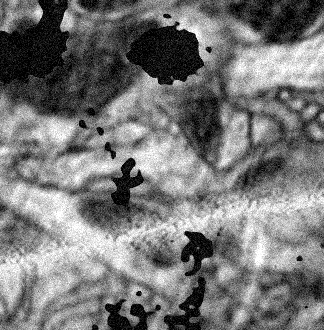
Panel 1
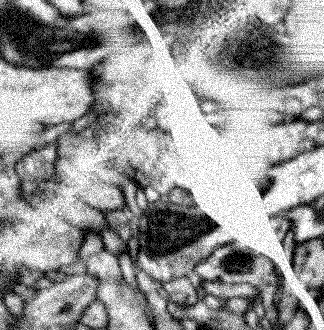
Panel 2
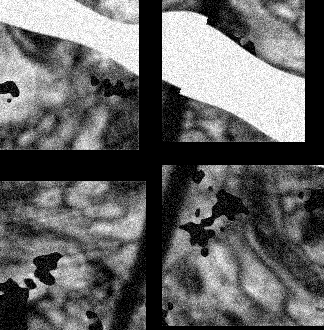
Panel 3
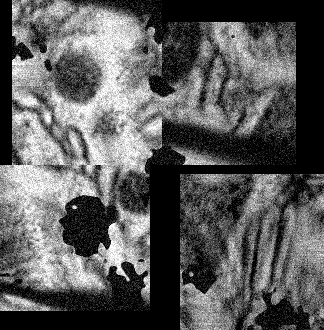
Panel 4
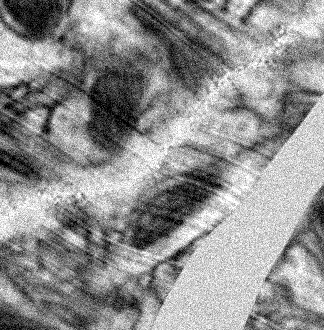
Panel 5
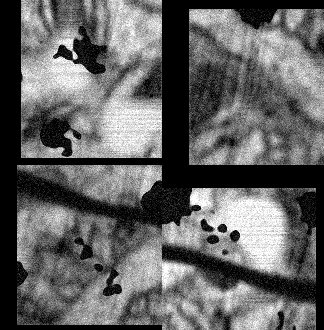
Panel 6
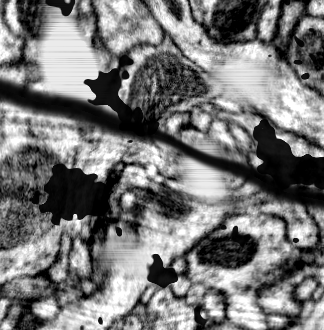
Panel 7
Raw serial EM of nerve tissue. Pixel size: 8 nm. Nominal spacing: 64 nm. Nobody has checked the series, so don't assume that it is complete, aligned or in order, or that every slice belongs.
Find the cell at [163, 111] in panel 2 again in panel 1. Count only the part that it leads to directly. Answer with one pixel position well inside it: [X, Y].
[158, 118]

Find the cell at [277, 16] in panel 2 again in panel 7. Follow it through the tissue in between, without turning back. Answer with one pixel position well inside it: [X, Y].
[268, 26]

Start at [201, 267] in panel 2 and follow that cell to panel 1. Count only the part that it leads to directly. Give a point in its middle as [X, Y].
[58, 271]

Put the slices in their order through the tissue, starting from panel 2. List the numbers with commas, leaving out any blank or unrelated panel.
2, 1, 5, 3, 6, 7, 4

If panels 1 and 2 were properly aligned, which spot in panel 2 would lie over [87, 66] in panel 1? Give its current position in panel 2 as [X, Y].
[258, 53]

